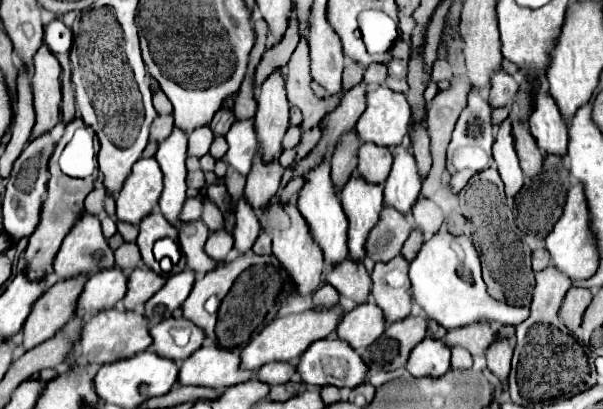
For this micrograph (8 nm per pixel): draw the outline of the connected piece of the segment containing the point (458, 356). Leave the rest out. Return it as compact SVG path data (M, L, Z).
M455 347L451 351L451 369L471 369L473 365L473 359L469 355L469 351L461 349L461 347Z

